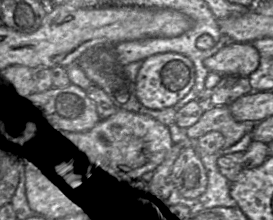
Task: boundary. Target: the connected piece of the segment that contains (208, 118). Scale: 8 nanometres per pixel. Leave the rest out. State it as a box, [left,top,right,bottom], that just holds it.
[186,105,256,148]

